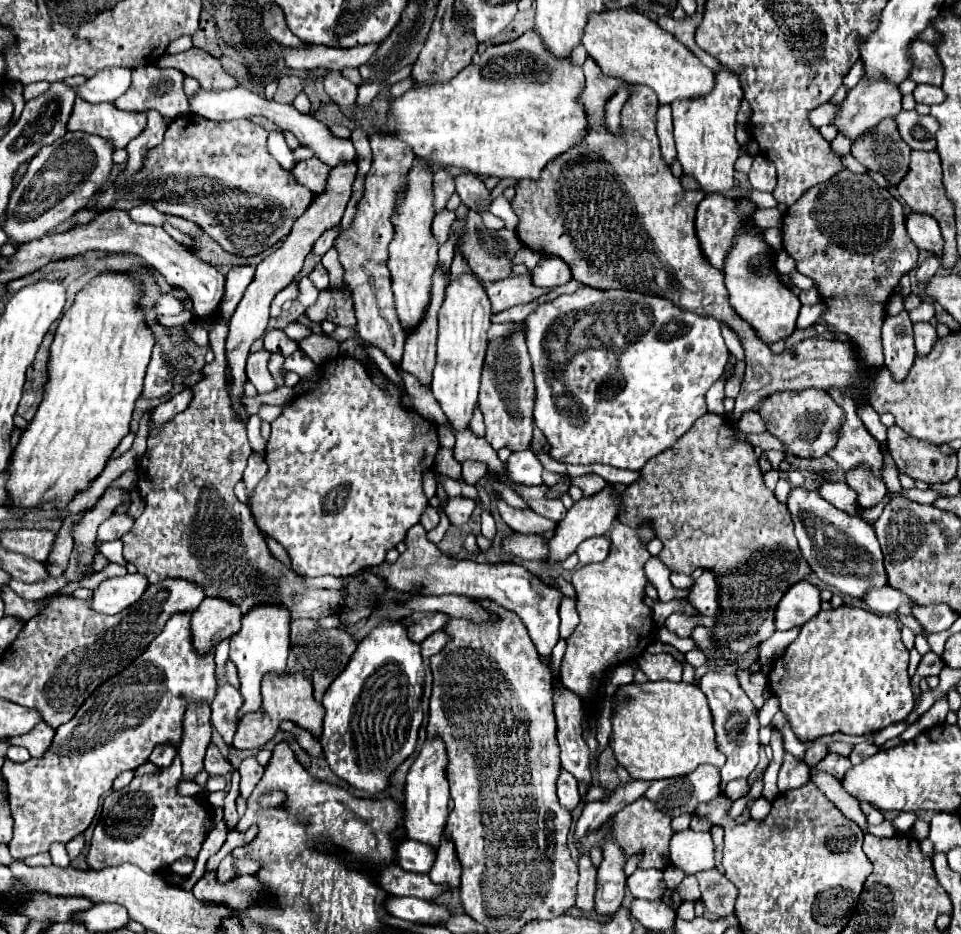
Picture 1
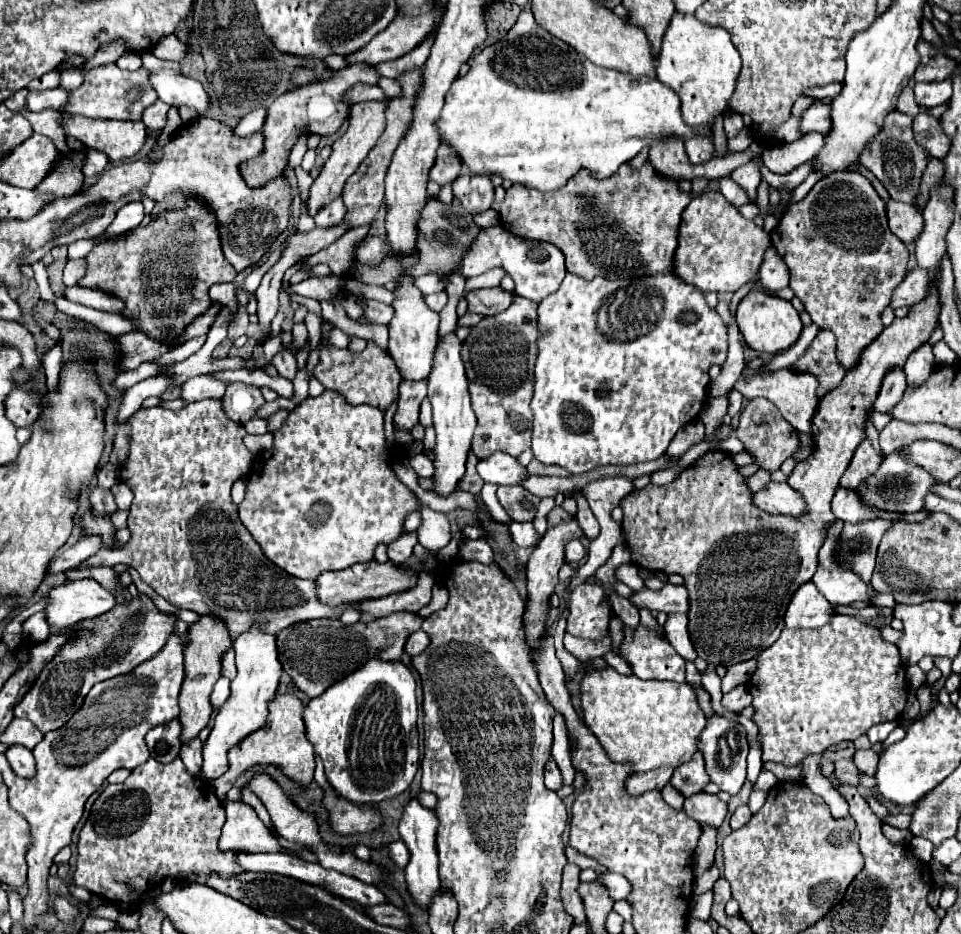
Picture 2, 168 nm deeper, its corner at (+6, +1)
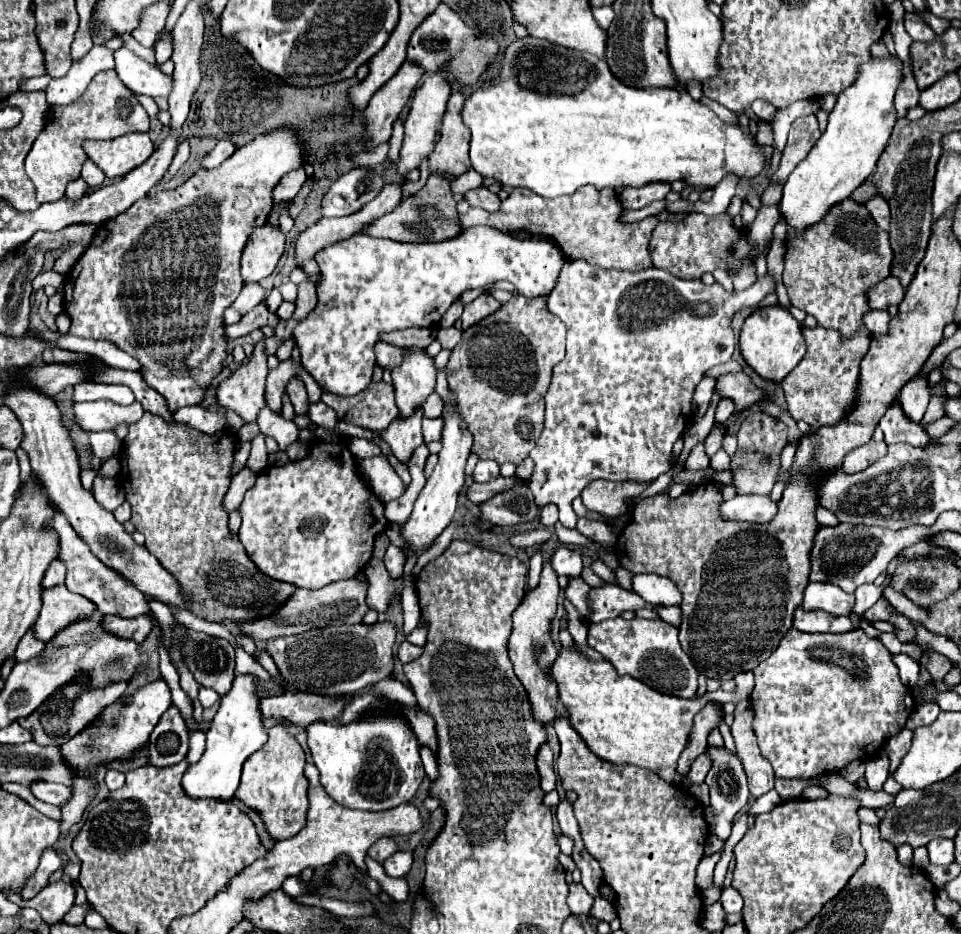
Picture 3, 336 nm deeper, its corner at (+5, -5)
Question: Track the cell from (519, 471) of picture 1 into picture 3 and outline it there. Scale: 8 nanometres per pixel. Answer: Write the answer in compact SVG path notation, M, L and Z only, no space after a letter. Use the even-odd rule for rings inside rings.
M479 460L475 470L473 470L473 480L475 482L489 482L489 480L493 480L497 476L499 476L499 464L497 462Z

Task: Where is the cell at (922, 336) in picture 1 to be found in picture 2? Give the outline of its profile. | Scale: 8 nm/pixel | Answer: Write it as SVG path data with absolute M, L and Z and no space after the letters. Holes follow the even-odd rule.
M924 342L920 348L916 348L910 354L910 358L904 364L908 384L922 382L922 378L926 378L926 374L930 374L930 366L934 366L934 354L932 354L932 346L928 342Z

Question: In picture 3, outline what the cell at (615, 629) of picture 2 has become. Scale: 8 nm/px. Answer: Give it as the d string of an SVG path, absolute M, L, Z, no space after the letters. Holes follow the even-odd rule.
M603 584L599 588L591 588L587 594L587 602L591 606L591 622L601 622L609 618L621 616L625 610L637 610L641 606L655 608L653 604L645 602L633 590L625 590L617 584Z

